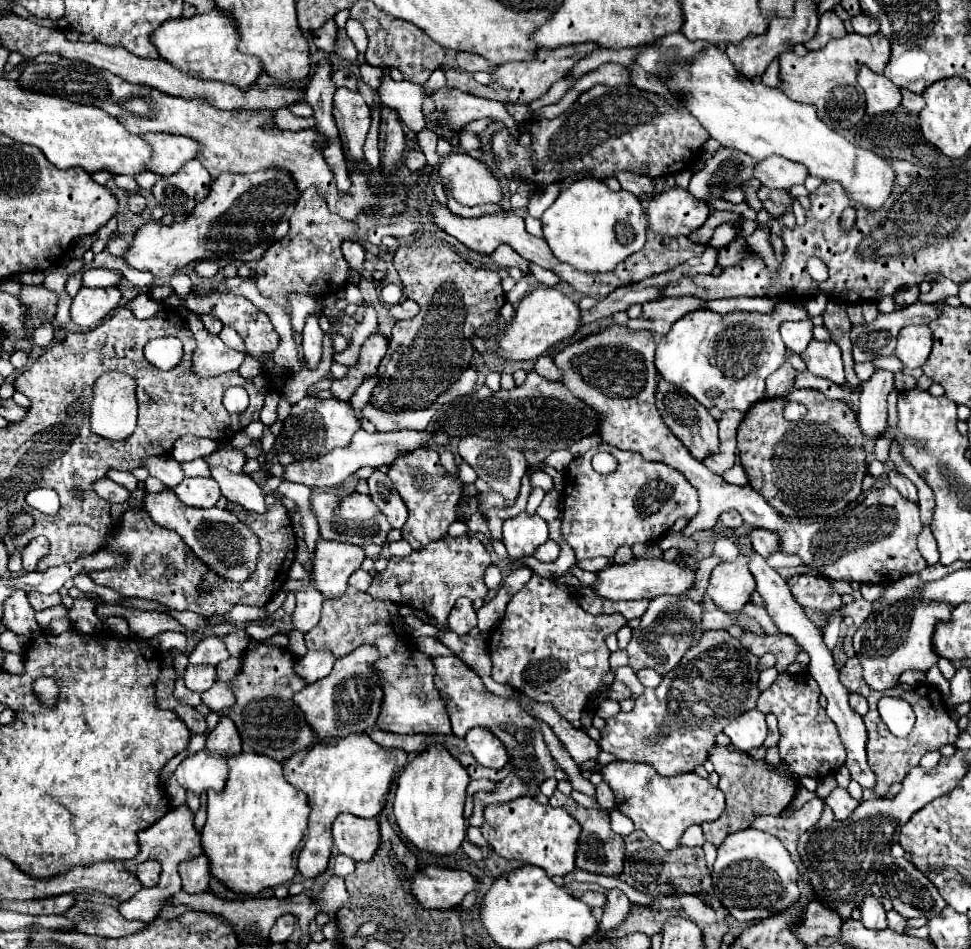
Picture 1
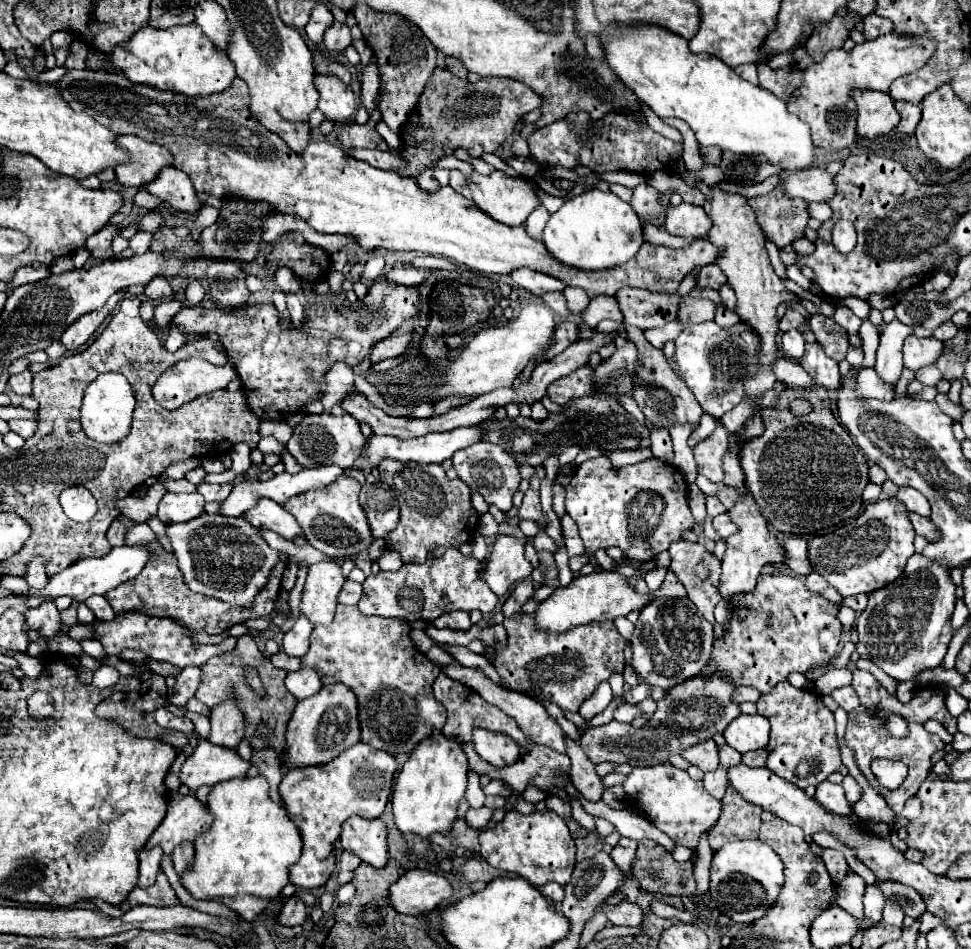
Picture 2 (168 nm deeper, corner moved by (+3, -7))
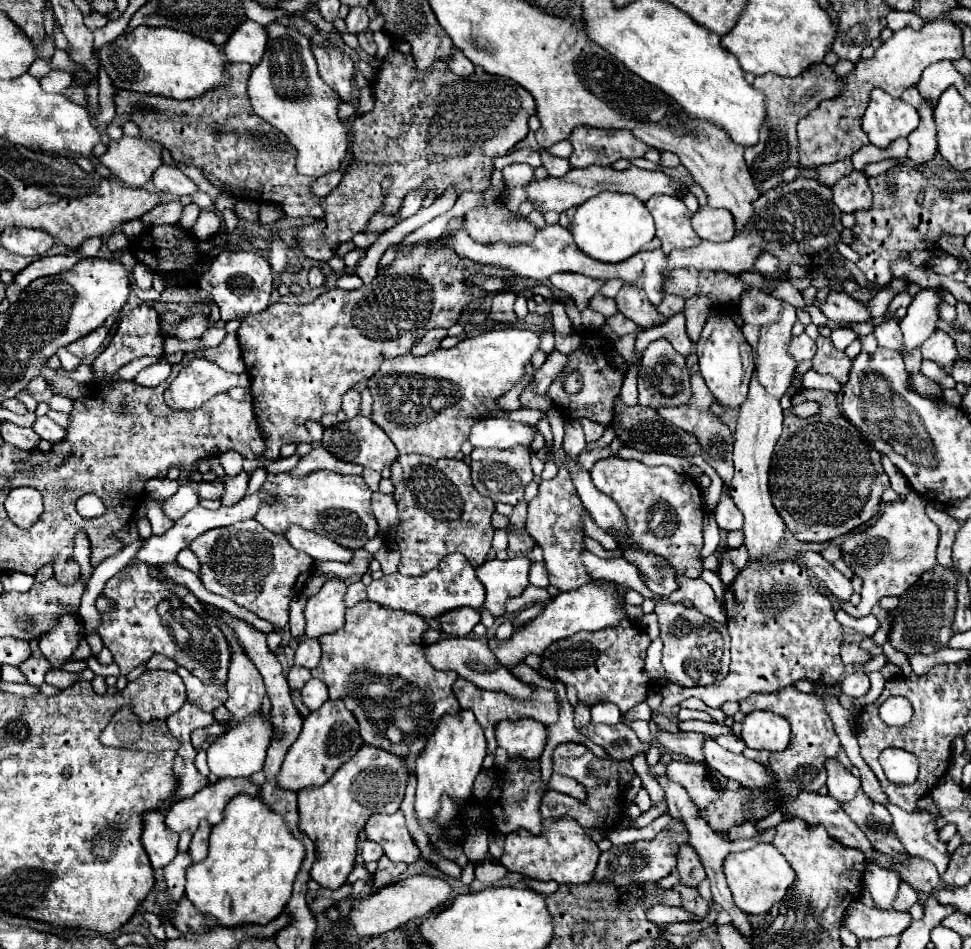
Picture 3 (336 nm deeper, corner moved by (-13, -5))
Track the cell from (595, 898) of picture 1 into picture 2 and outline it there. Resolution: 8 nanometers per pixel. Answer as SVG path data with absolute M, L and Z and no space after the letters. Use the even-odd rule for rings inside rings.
M622 900L616 906L604 904L602 910L614 926L638 926L642 922L642 910L638 908L638 904L632 904L628 900Z

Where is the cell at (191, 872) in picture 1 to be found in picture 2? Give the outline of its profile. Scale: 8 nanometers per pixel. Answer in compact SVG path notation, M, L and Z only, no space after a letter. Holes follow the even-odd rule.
M188 844L188 846L176 846L176 850L172 852L172 862L174 862L174 868L176 872L182 876L184 872L188 872L194 864L194 846Z

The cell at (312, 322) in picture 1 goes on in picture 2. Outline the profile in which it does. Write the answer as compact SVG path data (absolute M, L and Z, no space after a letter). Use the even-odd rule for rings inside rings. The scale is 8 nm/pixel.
M288 294L286 298L288 298L288 312L290 312L290 316L292 316L294 328L302 330L302 326L304 326L304 306L302 306L302 302L298 300L296 294Z

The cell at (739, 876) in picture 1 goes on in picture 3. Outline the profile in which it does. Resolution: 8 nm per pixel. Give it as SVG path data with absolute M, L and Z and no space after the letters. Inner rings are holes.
M758 844L746 852L728 854L728 860L724 860L724 876L728 880L736 906L746 914L768 912L768 908L772 908L776 900L784 898L794 880L790 864L772 844Z

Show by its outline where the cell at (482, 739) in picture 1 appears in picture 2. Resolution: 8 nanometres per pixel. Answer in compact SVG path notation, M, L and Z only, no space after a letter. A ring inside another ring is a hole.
M474 730L472 742L478 756L496 768L510 766L520 758L520 746L516 746L516 742L510 742L510 738L504 738L504 734Z

